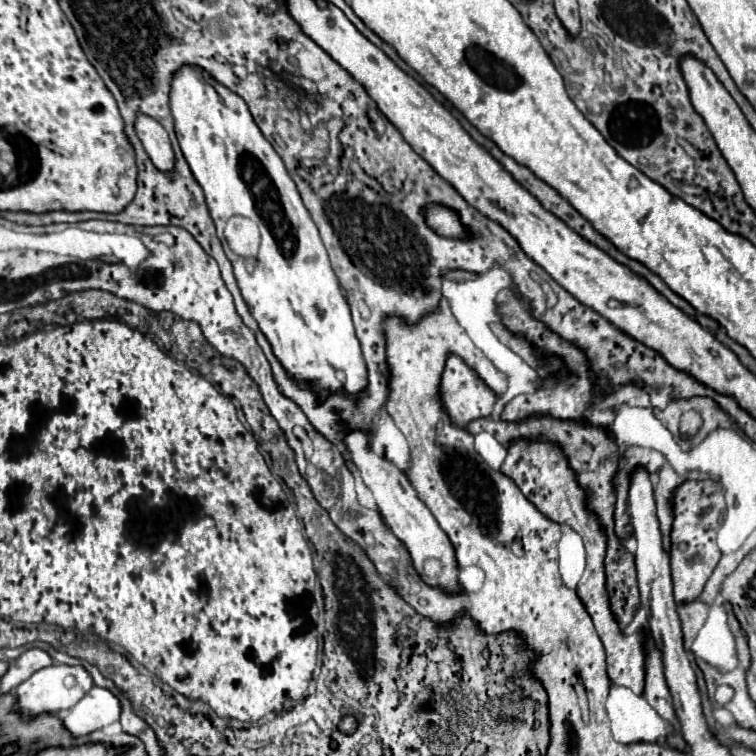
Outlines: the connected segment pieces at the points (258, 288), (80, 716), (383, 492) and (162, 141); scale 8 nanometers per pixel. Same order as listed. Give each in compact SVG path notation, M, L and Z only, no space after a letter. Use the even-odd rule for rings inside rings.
M182 65L170 81L170 111L174 117L174 129L180 149L190 165L192 175L204 189L210 217L214 219L218 239L234 267L234 275L242 297L258 321L262 333L268 337L274 355L296 379L312 381L314 391L320 399L328 397L334 389L344 387L348 393L360 393L366 389L366 363L362 359L360 341L354 333L348 303L342 295L340 283L330 267L328 253L320 239L318 227L314 225L308 209L304 207L300 193L288 175L280 155L274 151L270 141L262 135L252 119L252 113L244 99L232 93L228 87L218 83L210 73L196 65ZM232 215L250 217L262 231L262 245L256 257L240 257L230 251L222 231Z
M92 687L74 707L60 713L64 725L74 737L88 735L110 723L116 723L122 713L120 699L104 687Z
M346 431L342 443L344 443L346 451L350 451L350 461L356 465L362 481L372 491L376 505L378 505L378 511L382 513L384 521L388 523L392 533L408 547L412 561L414 561L414 567L420 573L420 577L428 585L442 587L448 593L460 591L454 549L452 549L446 533L440 529L438 521L430 513L430 509L422 503L422 499L414 491L406 473L400 471L390 459L376 455L368 443L368 435L362 431Z
M144 113L136 115L134 129L136 129L136 135L142 141L146 153L150 155L152 163L160 171L170 171L174 167L174 151L172 151L166 129L156 119L152 119Z

